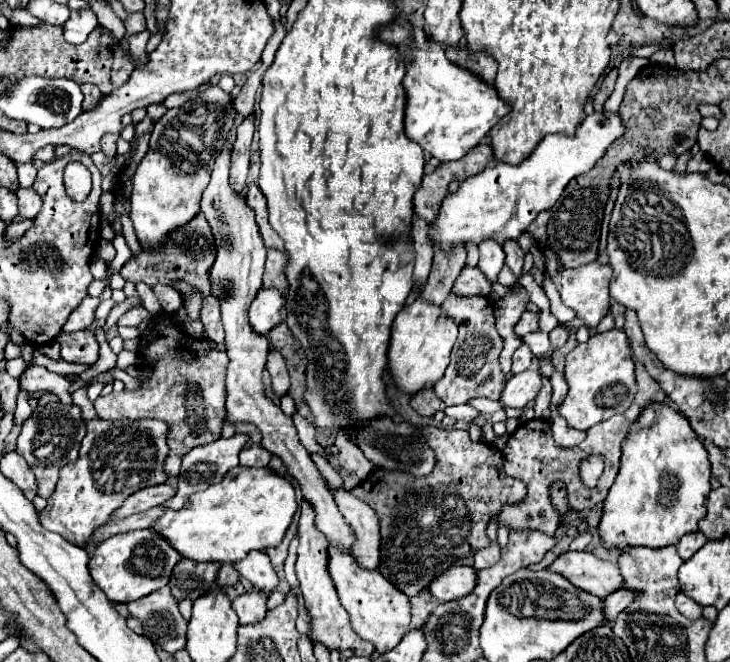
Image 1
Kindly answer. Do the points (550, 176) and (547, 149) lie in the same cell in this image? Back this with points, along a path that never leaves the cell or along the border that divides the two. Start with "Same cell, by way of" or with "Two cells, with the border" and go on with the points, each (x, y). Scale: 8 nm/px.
Same cell, by way of (552, 163)

